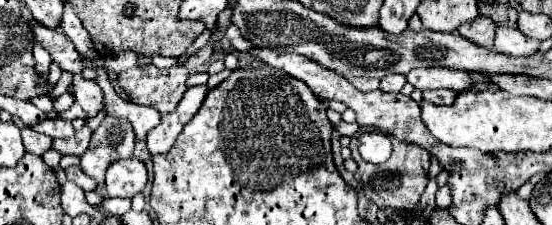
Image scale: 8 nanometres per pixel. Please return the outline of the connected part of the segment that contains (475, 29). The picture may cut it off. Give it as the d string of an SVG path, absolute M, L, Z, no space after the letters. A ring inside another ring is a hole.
M479 16L475 18L473 22L467 22L463 26L459 26L459 34L487 50L493 50L493 36L495 36L495 22L491 18L485 18L485 16Z

